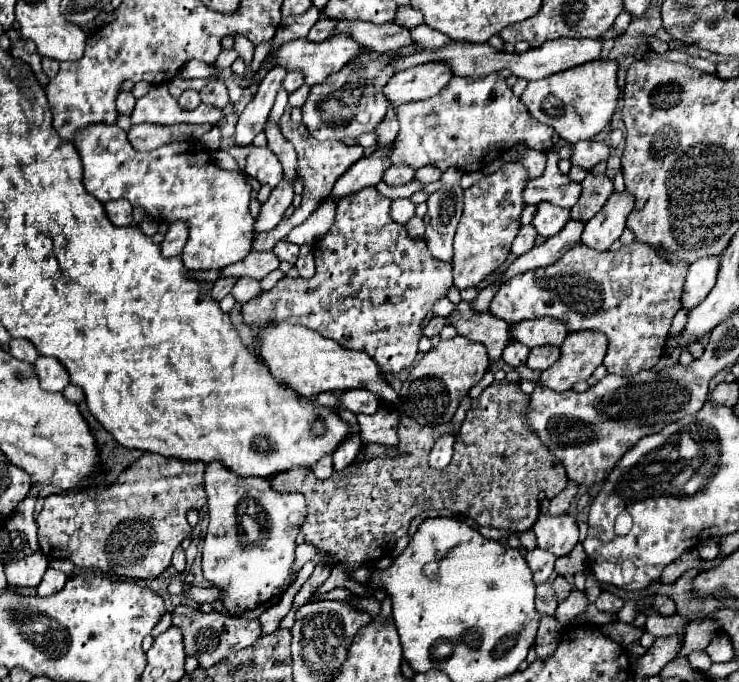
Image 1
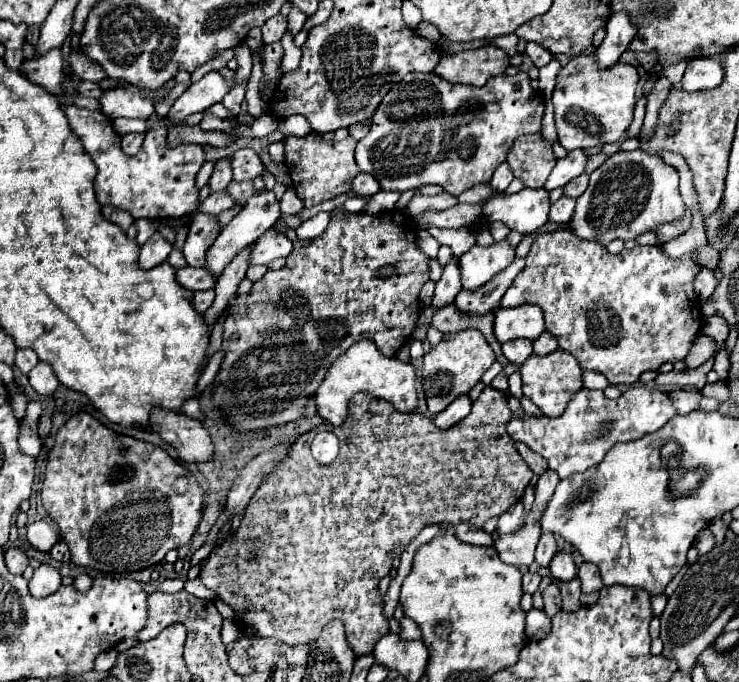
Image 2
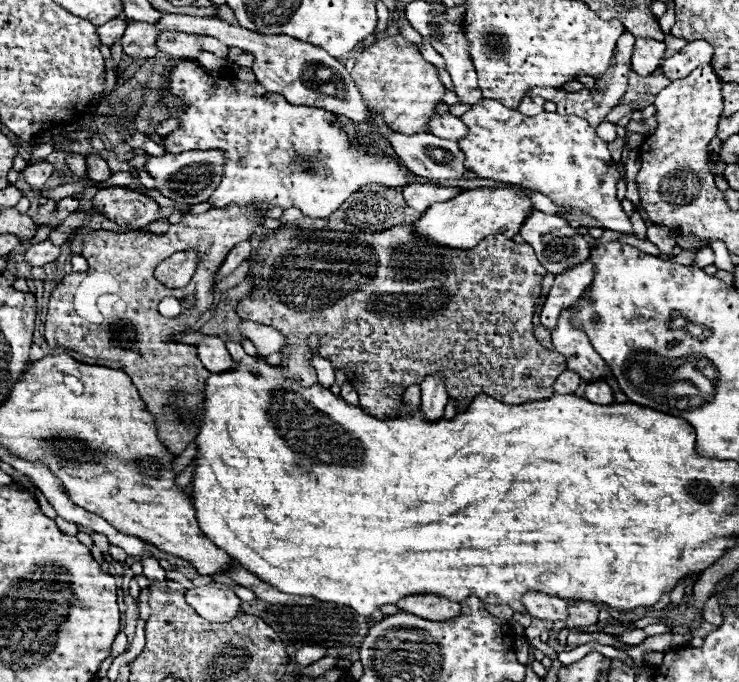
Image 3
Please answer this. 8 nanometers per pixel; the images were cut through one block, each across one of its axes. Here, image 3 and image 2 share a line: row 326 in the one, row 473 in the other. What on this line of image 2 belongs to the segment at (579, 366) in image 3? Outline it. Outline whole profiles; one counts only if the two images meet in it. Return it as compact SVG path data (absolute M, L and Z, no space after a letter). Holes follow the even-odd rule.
M630 386L618 398L610 400L602 394L602 390L582 388L570 400L570 406L558 418L534 416L522 412L522 416L510 416L510 436L518 442L524 442L528 448L538 452L548 460L550 470L554 470L560 478L568 478L576 472L584 472L598 462L602 462L604 454L616 442L638 440L650 432L660 430L668 420L676 416L676 408L670 402L670 394L660 388L646 386Z

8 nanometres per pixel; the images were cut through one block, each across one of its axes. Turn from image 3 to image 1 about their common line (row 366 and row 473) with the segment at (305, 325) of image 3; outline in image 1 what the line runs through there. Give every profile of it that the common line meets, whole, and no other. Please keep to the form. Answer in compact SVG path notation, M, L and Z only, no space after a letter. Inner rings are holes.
M510 382L510 384L492 384L492 386L488 386L488 388L480 394L480 398L476 400L476 408L474 408L474 410L468 410L466 420L464 420L464 424L462 424L462 428L460 428L460 432L458 432L458 436L456 436L456 442L454 442L454 456L452 456L452 462L450 462L450 466L444 468L444 470L434 470L434 468L428 466L430 428L420 426L418 422L414 422L414 420L402 416L400 426L398 426L400 444L398 444L396 450L392 450L392 448L388 448L388 446L380 446L380 444L378 444L378 446L376 446L376 444L362 446L360 452L358 452L358 456L356 456L356 460L354 460L346 470L334 472L332 478L328 478L328 480L318 480L318 478L312 474L310 468L294 468L294 470L288 470L288 472L282 472L282 474L274 476L274 478L270 480L270 484L272 484L272 488L278 490L278 492L298 492L298 494L302 494L302 496L306 498L306 520L304 520L304 526L302 526L302 532L304 532L306 542L312 542L314 546L318 546L318 548L322 548L322 550L328 550L328 552L334 556L334 560L336 560L338 564L344 564L344 570L346 570L348 574L350 574L352 570L356 570L358 566L362 566L362 564L376 562L376 560L388 556L388 554L394 550L396 540L400 540L402 536L406 536L410 522L412 522L418 514L422 514L424 510L448 508L448 510L452 510L452 512L458 512L458 514L462 514L462 516L472 518L474 522L478 522L478 524L482 524L482 526L494 526L494 528L502 528L502 530L524 532L524 530L530 530L530 528L534 526L534 522L536 522L536 518L538 518L538 514L540 514L540 500L538 500L538 494L544 492L544 494L548 496L548 500L552 500L558 492L562 492L562 488L564 488L566 482L568 482L568 476L566 476L566 470L564 470L562 462L558 462L558 458L554 458L554 454L550 454L548 446L544 446L544 444L540 442L540 438L530 430L530 426L526 426L526 410L528 410L528 408L530 408L530 394L524 394L524 392L518 388L518 384L512 384L512 382Z

